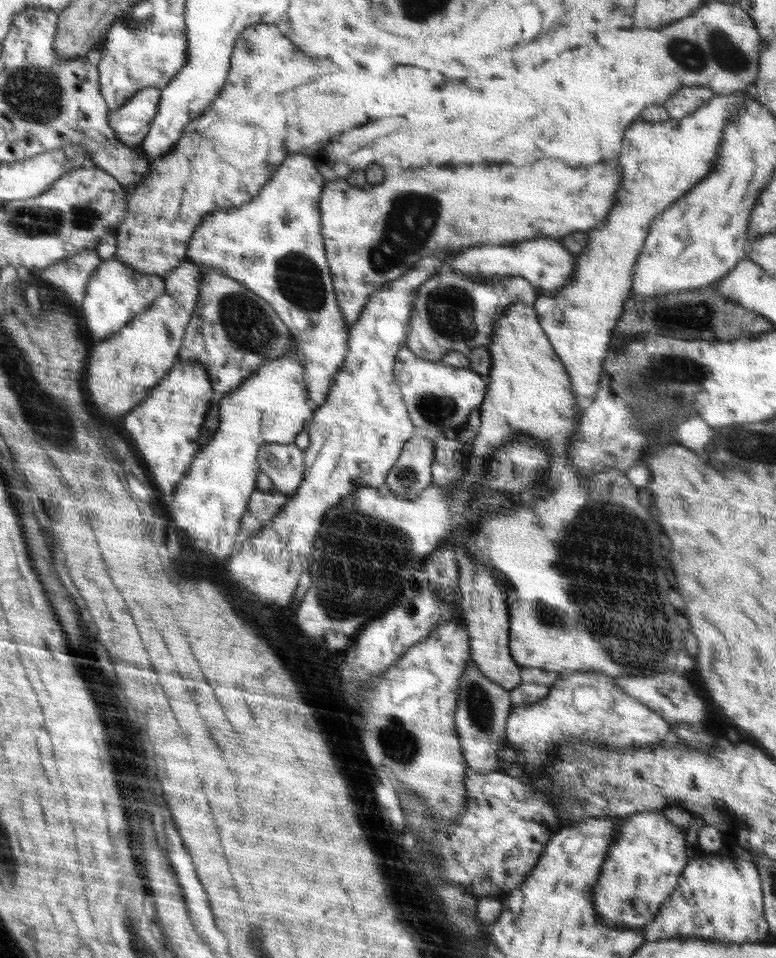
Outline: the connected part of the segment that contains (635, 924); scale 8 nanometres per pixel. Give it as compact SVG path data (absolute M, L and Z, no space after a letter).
M662 810L641 812L619 817L616 834L602 864L601 873L592 892L592 903L601 922L612 927L639 929L655 918L660 905L678 886L682 871L687 866L686 840L676 824L665 817Z

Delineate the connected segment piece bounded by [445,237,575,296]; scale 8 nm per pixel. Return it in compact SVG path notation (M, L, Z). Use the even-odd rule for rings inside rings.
M540 239L527 240L517 244L508 245L477 245L466 247L457 255L447 258L445 265L455 272L462 274L479 273L484 278L502 280L507 276L521 276L534 288L537 294L556 294L559 288L569 283L575 270L575 257L556 240Z

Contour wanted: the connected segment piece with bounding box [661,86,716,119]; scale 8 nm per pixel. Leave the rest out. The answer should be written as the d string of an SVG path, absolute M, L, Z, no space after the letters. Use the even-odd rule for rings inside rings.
M682 87L661 105L667 110L670 117L681 119L703 107L715 95L708 87Z

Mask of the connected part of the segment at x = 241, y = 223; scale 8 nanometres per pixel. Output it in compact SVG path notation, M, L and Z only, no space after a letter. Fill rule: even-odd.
M287 156L260 189L258 196L248 204L207 214L194 231L186 249L187 258L194 263L232 277L272 305L300 347L308 387L307 399L316 408L326 402L332 381L344 365L349 337L349 326L336 298L321 233L319 204L325 183L310 156Z

